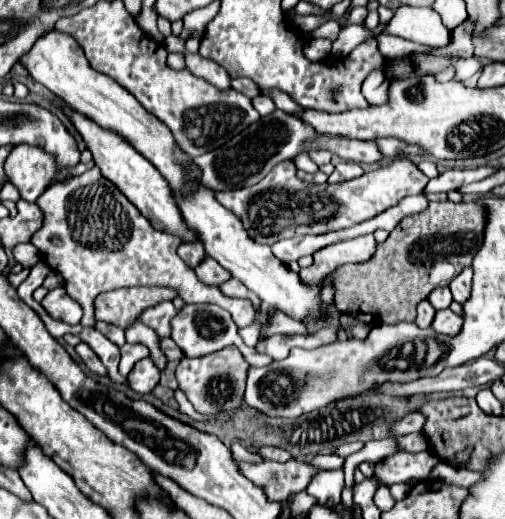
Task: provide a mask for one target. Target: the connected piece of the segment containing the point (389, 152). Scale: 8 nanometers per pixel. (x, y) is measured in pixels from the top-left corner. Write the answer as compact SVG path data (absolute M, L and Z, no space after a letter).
M378 138L378 140L374 140L376 142L376 146L378 146L378 150L382 150L382 158L384 160L390 160L390 158L394 158L398 152L408 152L408 154L422 154L422 150L418 148L418 146L412 146L412 144L406 144L406 142L402 142L402 140L398 140L398 138Z

